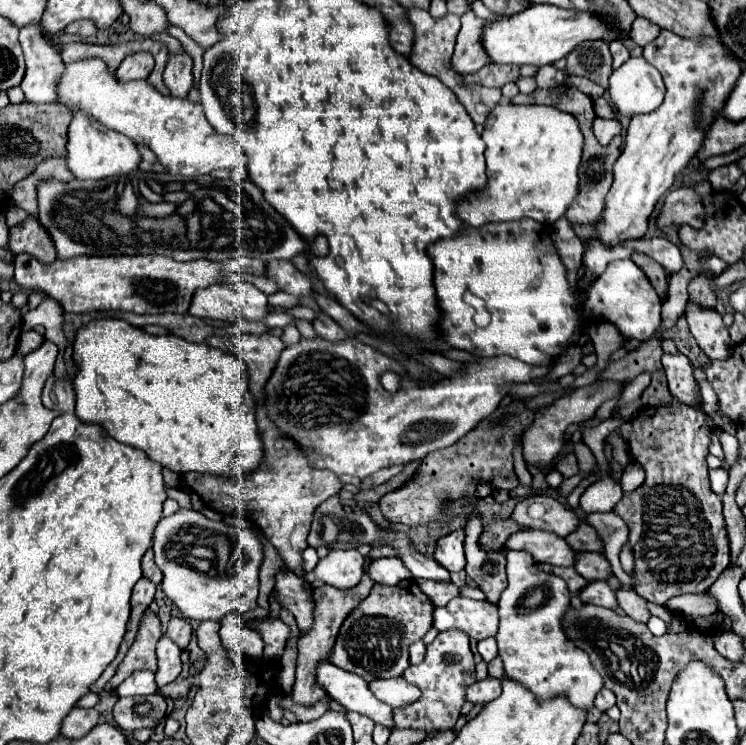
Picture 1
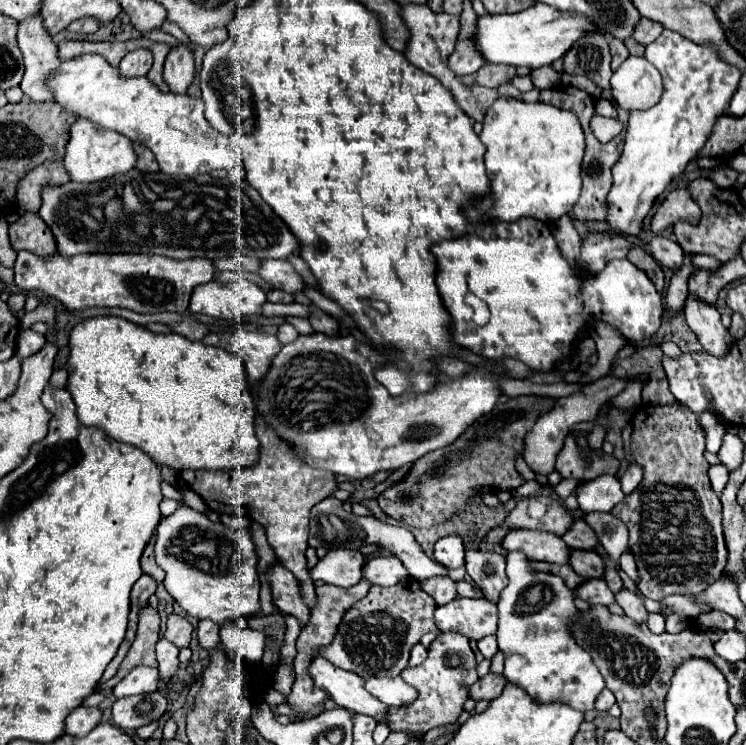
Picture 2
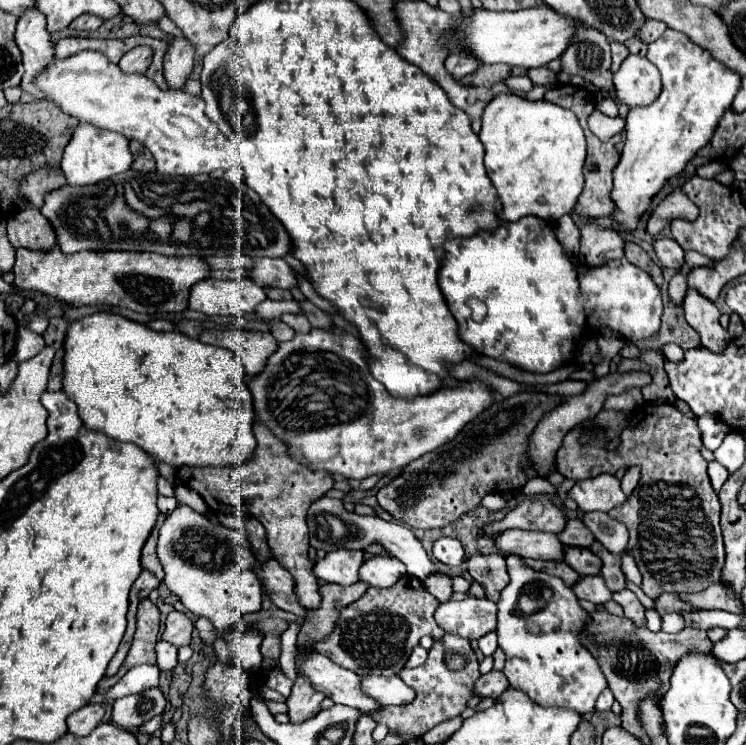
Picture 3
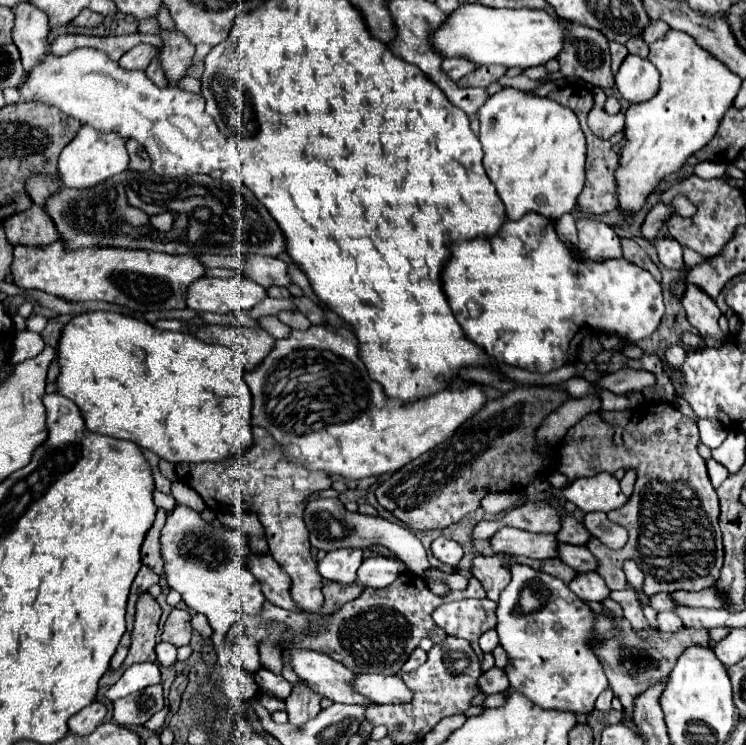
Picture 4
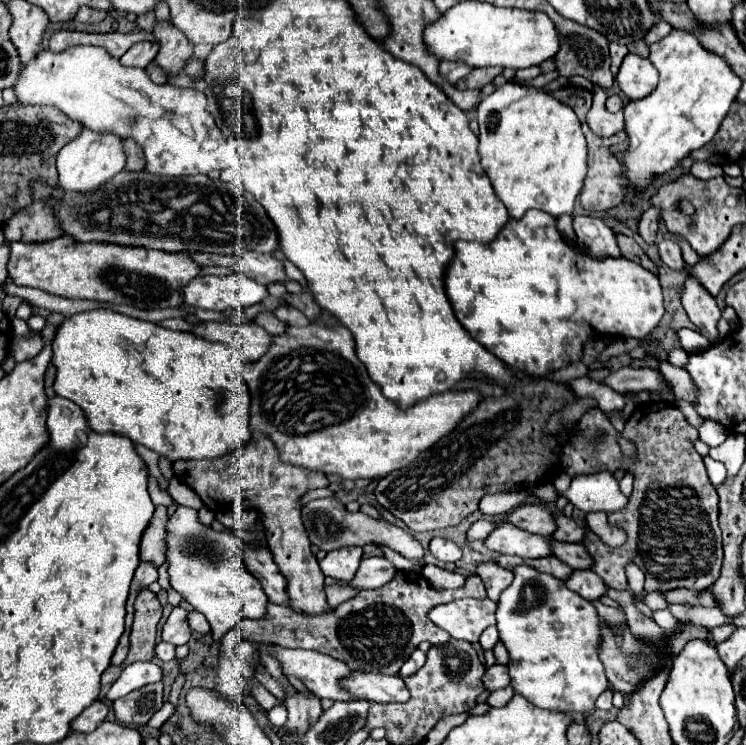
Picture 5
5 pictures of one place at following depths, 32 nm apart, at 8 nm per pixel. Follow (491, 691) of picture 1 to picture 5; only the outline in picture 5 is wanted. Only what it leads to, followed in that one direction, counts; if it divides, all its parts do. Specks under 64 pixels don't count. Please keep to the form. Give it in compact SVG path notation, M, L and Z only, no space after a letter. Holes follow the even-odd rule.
M494 664L494 666L490 666L486 670L486 674L484 674L484 684L486 684L486 690L490 690L490 692L508 686L510 684L508 666L506 664Z

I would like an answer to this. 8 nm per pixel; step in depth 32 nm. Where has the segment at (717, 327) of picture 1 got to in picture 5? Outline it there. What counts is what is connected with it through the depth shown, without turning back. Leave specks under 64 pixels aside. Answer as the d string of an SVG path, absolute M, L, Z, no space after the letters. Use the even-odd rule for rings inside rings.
M692 272L684 280L682 288L682 306L688 318L696 324L696 328L714 344L720 340L716 332L716 324L720 320L720 308L716 306L714 296L704 290L704 286L692 276Z

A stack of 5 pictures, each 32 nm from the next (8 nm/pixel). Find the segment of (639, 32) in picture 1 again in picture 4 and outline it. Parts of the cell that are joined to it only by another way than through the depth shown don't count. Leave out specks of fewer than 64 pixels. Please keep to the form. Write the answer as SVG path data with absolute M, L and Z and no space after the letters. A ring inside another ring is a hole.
M652 20L652 24L644 30L644 36L642 38L644 38L646 44L650 45L656 42L656 40L660 40L668 30L670 30L670 26L664 24L664 20Z

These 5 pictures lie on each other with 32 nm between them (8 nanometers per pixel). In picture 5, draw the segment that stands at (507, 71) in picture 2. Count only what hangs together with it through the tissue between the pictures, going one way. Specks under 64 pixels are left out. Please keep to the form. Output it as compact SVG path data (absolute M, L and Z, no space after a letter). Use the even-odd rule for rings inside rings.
M474 68L466 78L464 78L464 88L474 90L474 88L482 88L484 84L490 84L494 76L498 76L502 72L502 68Z

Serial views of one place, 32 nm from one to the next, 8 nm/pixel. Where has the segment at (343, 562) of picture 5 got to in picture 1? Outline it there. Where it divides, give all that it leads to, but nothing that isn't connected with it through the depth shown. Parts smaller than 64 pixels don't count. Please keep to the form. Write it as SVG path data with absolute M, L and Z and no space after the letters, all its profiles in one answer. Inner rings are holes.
M330 550L318 566L308 572L306 581L322 580L336 588L352 588L364 574L364 556L358 550Z

